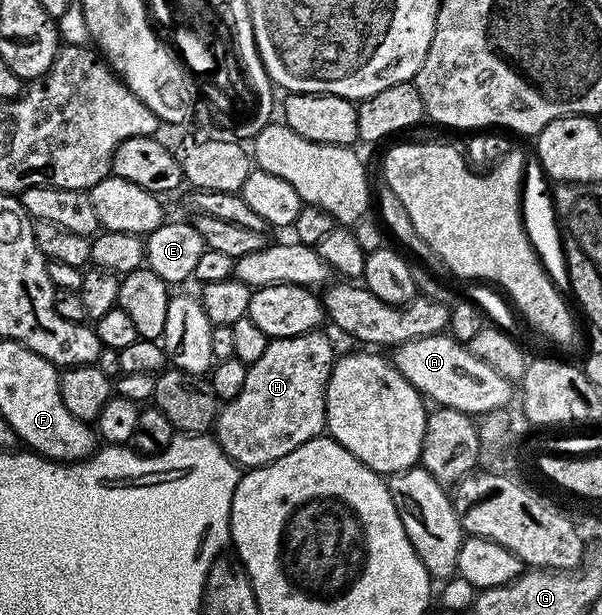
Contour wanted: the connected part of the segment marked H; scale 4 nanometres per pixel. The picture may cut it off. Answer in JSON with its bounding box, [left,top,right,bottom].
[214,330,338,469]

